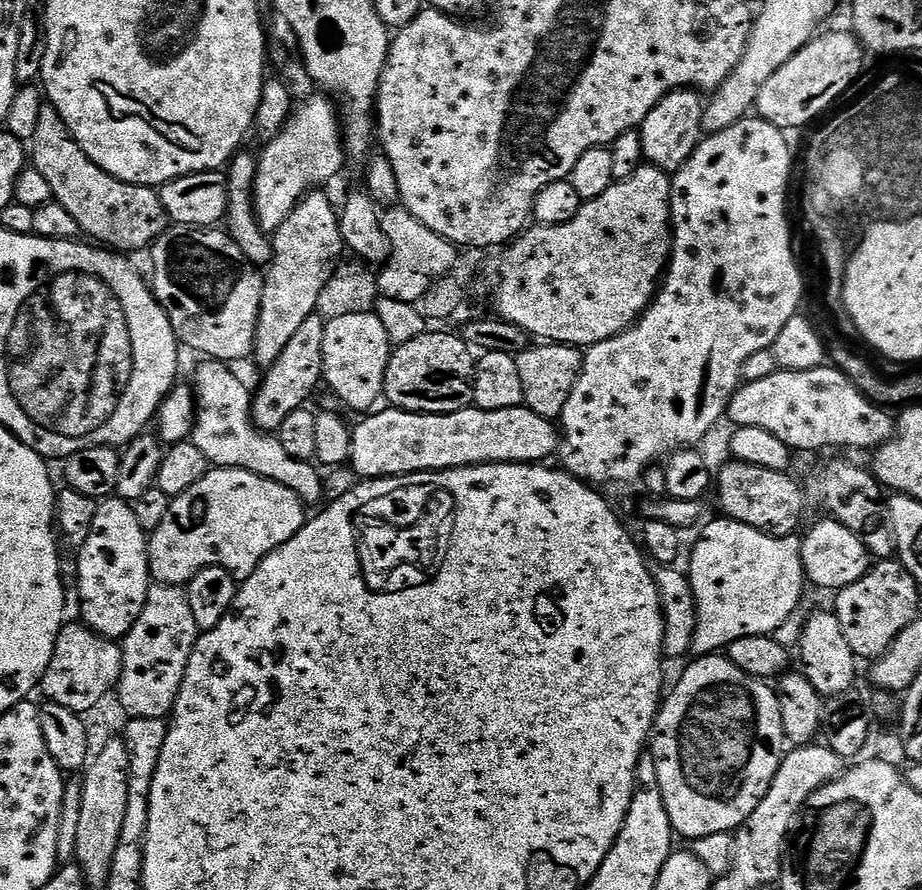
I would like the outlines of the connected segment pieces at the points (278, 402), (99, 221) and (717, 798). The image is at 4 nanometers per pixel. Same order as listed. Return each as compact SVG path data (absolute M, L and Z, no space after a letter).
M314 314L290 338L289 345L268 369L264 385L255 389L252 397L252 419L261 432L276 434L281 431L286 418L299 408L305 407L312 391L324 380L325 321Z
M47 102L42 106L42 114L38 114L38 130L34 130L30 141L30 164L38 170L38 174L42 174L42 178L46 178L46 182L50 182L53 201L66 206L74 222L78 222L81 233L85 237L93 236L88 238L97 245L107 246L120 254L133 254L143 248L144 251L151 249L169 231L170 221L160 201L159 191L144 184L127 184L106 174L106 170L102 170L81 150L78 142L72 138L71 130L65 126L62 114L58 114L56 107Z
M724 654L701 656L691 661L693 664L680 676L676 689L667 693L666 699L661 703L660 715L656 718L654 739L650 744L650 752L656 762L656 784L659 787L668 817L672 823L673 833L677 837L685 836L688 840L708 840L711 836L720 836L723 832L735 833L754 814L754 810L766 798L774 778L778 774L780 764L786 755L786 741L784 738L784 723L780 709L780 697L777 689L771 683L757 680L755 676L738 670L732 661Z

